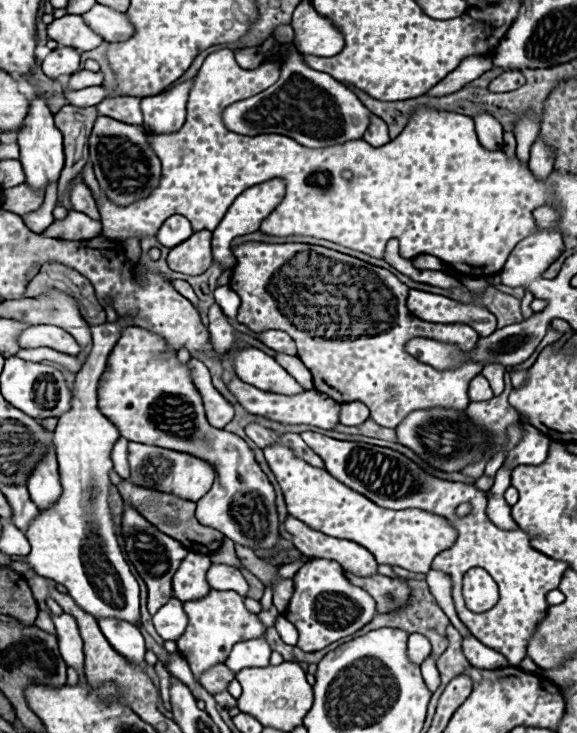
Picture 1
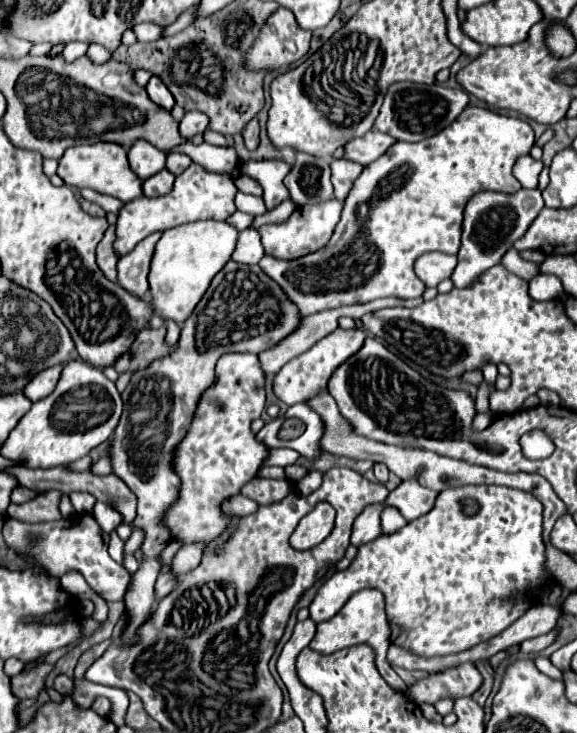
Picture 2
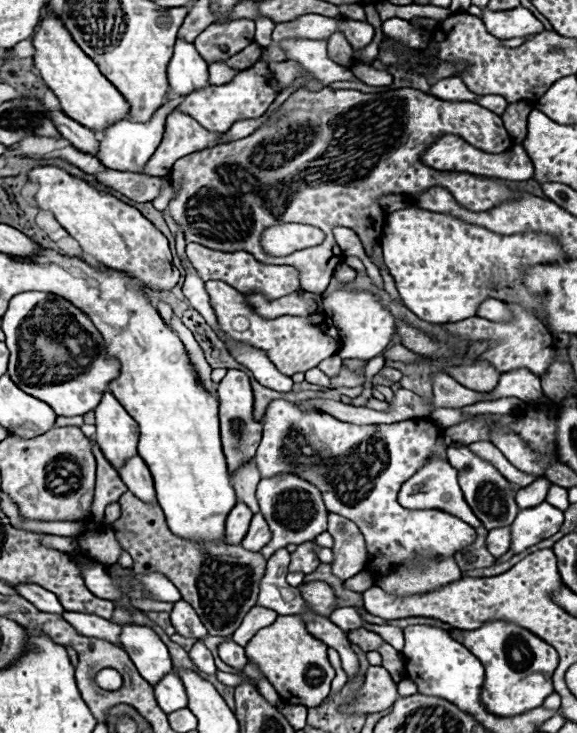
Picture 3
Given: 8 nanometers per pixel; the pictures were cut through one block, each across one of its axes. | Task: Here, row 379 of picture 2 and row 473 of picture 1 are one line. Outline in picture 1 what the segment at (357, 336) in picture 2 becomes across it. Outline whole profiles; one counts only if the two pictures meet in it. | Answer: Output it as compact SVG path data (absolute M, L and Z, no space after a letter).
M280 442L266 446L264 458L276 474L278 484L282 486L290 516L302 520L312 530L366 546L374 554L378 564L400 566L410 572L426 574L430 570L430 562L434 560L434 556L442 550L448 550L458 538L456 528L446 518L418 508L400 512L380 508L366 496L362 498L362 494L338 482L324 468L316 468L308 462L302 462L302 458L298 458L294 450Z

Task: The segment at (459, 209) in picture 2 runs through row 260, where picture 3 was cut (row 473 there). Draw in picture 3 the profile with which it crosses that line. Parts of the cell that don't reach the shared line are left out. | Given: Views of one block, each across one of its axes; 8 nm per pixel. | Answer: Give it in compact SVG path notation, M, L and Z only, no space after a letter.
M272 400L266 408L266 414L262 418L263 432L260 442L260 448L256 452L256 464L258 464L258 470L260 470L260 476L262 478L274 478L274 476L280 476L280 474L294 474L294 476L300 476L304 478L306 482L314 484L320 492L322 492L322 498L324 498L324 504L328 508L328 512L334 512L334 514L340 514L340 516L346 516L348 520L356 522L360 532L364 534L364 540L366 540L366 550L368 550L368 564L366 564L366 572L372 574L372 578L380 578L380 576L386 576L386 574L392 574L394 570L402 568L404 562L412 560L412 558L418 558L418 556L434 556L434 558L450 558L454 556L460 548L468 546L474 542L476 538L476 532L472 526L468 526L466 522L454 518L452 514L446 514L442 510L406 510L398 504L398 490L402 488L402 484L414 476L434 454L444 454L446 452L446 444L444 444L444 428L438 426L436 422L432 420L404 420L404 422L396 422L396 424L370 424L370 426L356 426L356 424L348 424L348 422L342 422L342 420L336 420L334 416L330 414L324 414L324 412L304 412L304 410L298 410L296 404L288 402L288 400Z

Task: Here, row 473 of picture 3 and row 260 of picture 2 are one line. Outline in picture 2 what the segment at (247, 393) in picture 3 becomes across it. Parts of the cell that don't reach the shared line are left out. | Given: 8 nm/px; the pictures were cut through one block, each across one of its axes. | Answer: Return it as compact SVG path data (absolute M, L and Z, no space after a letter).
M230 260L226 268L214 276L206 296L200 300L198 308L194 308L194 316L190 316L182 326L176 350L154 360L148 368L136 370L122 392L124 412L110 442L110 452L114 452L112 468L114 474L138 496L138 516L132 524L146 532L142 544L146 562L132 576L132 584L124 596L124 606L130 616L124 634L126 640L132 638L134 630L138 630L142 620L146 620L154 608L154 582L160 572L156 556L170 542L170 534L160 524L160 518L168 504L174 502L174 496L178 496L178 476L174 476L174 470L170 468L170 456L174 444L182 440L190 426L198 396L214 382L218 358L228 352L260 354L282 340L286 332L292 332L298 320L300 316L294 312L294 304L286 300L282 288L278 288L260 266Z

